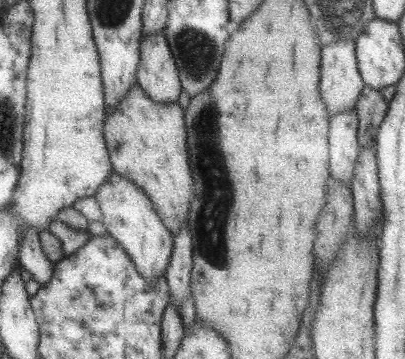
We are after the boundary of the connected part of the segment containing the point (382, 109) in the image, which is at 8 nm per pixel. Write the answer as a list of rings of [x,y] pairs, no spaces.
[[[366,85],[357,100],[358,142],[361,147],[376,143],[377,131],[385,119],[389,101],[381,94],[381,90],[371,89]]]

